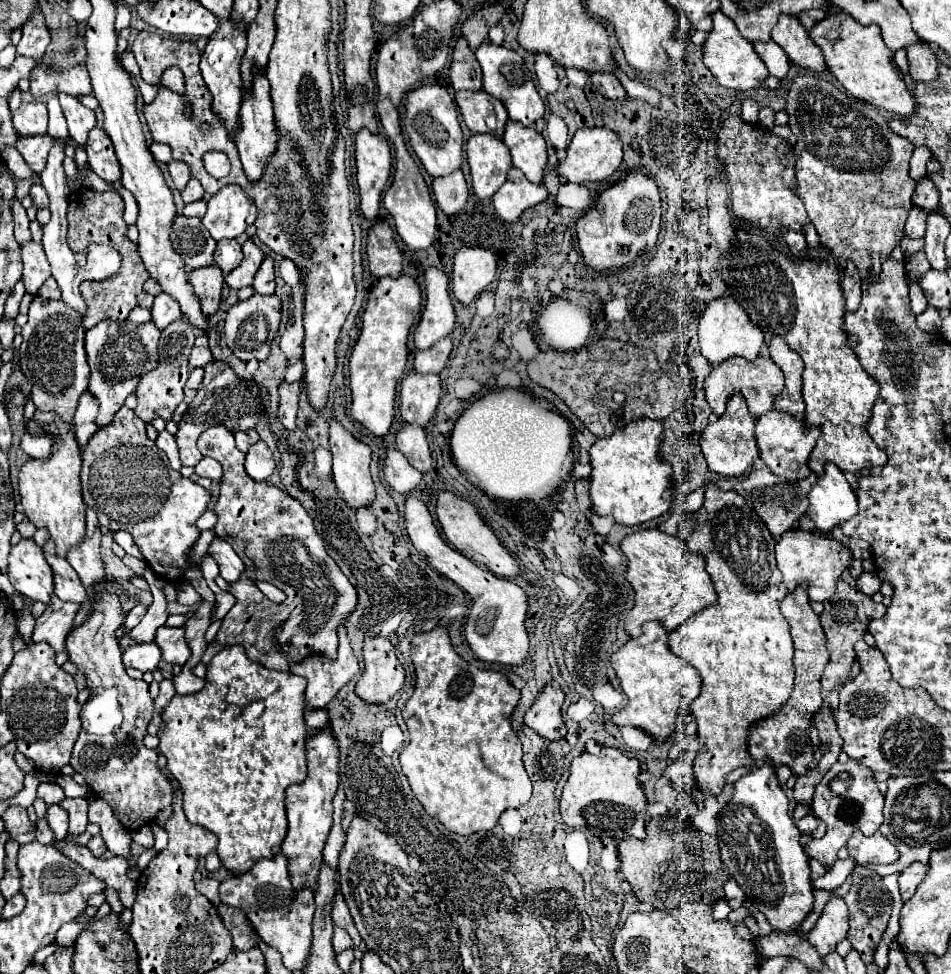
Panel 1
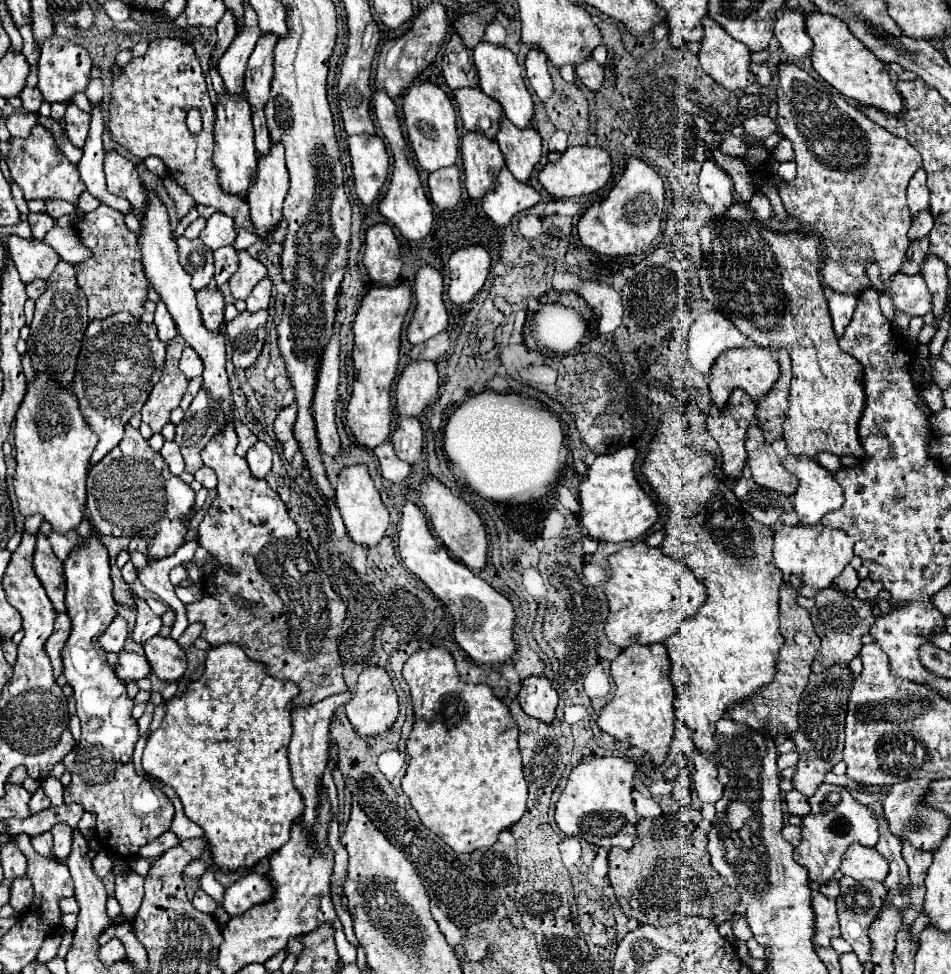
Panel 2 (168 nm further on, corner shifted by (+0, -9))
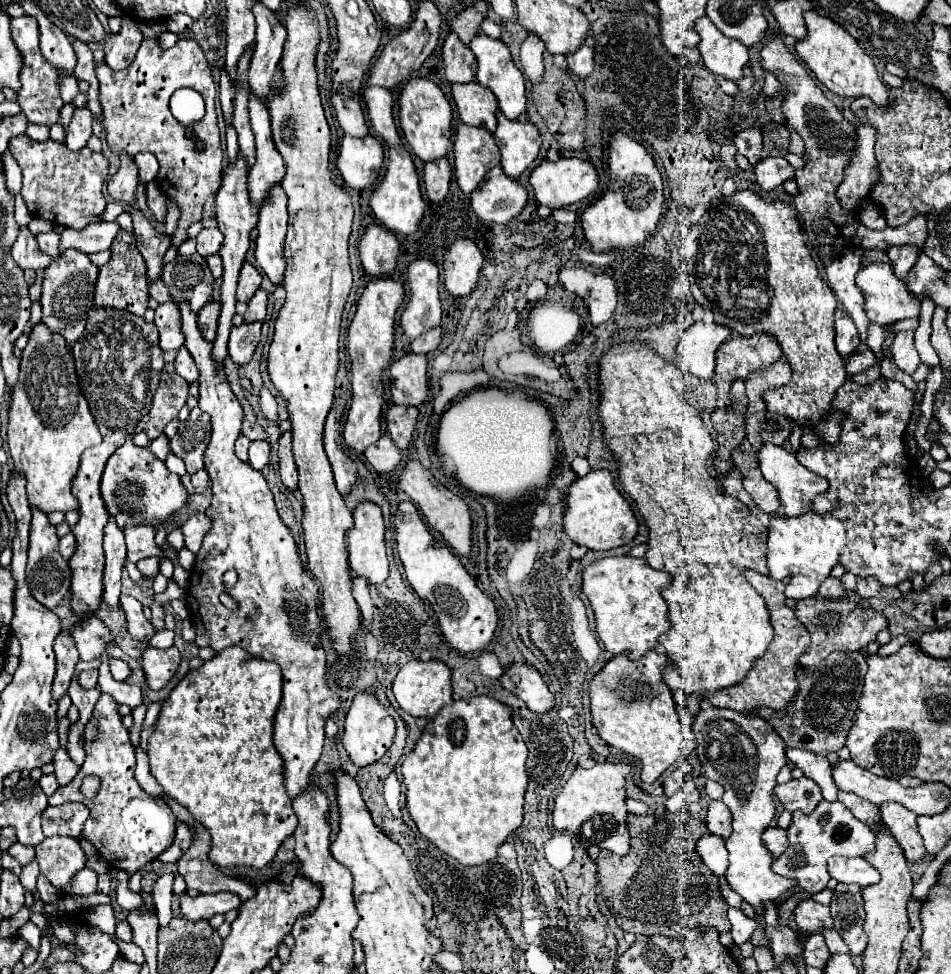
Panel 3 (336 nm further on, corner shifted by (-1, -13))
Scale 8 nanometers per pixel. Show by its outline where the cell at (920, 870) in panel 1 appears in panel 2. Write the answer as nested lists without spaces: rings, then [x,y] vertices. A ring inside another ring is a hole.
[[[910,842],[902,844],[902,858],[908,864],[910,870],[910,880],[916,888],[924,886],[924,876],[928,870],[928,864],[932,864],[932,852],[920,852],[918,848],[914,848]]]

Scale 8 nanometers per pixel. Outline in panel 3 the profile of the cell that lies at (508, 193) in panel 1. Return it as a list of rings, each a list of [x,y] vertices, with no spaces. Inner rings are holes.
[[[499,164],[487,172],[483,182],[471,194],[471,208],[477,214],[477,218],[483,220],[485,224],[507,224],[513,216],[517,216],[523,210],[525,204],[527,204],[527,190],[517,180],[505,176]]]

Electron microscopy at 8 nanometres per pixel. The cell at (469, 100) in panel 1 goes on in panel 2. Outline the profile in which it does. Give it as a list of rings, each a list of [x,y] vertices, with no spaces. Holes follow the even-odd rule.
[[[460,88],[454,92],[454,98],[458,102],[458,110],[460,110],[460,118],[466,130],[470,132],[478,132],[484,134],[486,138],[494,140],[494,136],[500,130],[500,120],[504,116],[500,104],[496,100],[492,100],[490,96],[486,96],[480,88]],[[482,116],[488,116],[492,120],[492,128],[482,132],[478,128],[478,120]]]

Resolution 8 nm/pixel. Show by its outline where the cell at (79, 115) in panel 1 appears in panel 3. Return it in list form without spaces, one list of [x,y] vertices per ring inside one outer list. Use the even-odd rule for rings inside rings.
[[[75,108],[73,120],[67,128],[67,140],[65,140],[69,150],[79,150],[87,144],[91,136],[91,122],[93,122],[93,116],[89,108]]]

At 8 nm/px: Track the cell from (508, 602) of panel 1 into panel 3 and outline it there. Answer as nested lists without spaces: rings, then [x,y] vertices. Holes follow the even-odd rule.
[[[413,502],[399,504],[393,526],[397,534],[397,552],[405,568],[405,576],[417,596],[437,614],[439,628],[445,640],[461,654],[483,650],[491,642],[499,620],[493,600],[479,590],[479,586],[473,582],[463,564],[453,556],[453,552],[449,552],[445,544],[439,544],[431,536]]]

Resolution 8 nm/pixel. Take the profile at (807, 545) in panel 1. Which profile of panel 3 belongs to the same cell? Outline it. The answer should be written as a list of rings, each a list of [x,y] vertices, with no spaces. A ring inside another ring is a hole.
[[[815,510],[805,512],[801,518],[773,516],[767,534],[767,568],[769,576],[775,580],[785,580],[785,596],[803,600],[817,596],[821,582],[829,576],[831,568],[839,560],[839,552],[847,546],[845,526],[827,514],[817,514]]]

